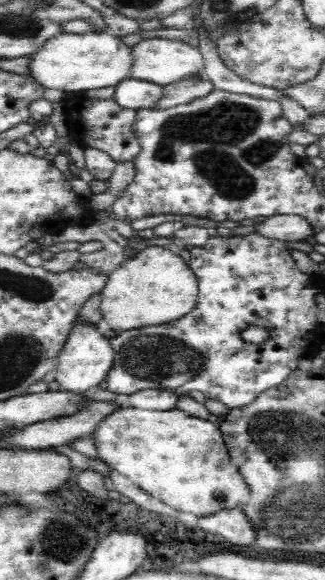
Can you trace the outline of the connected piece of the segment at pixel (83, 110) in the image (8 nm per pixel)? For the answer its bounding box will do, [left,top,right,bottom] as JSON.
[67,95,141,162]

